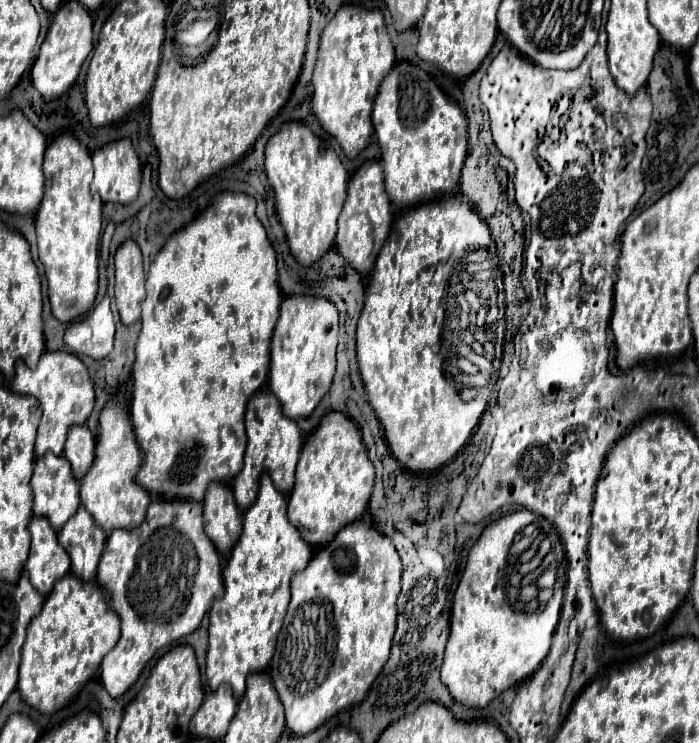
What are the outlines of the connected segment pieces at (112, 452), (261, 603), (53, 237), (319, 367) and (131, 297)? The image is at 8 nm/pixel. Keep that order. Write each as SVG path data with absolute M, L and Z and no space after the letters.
M110 397L108 405L100 415L100 437L96 443L96 461L86 477L80 481L80 499L88 513L94 517L94 523L100 525L106 533L114 529L136 529L144 517L150 503L150 493L134 481L136 471L140 469L142 455L132 433L128 419L128 405L118 397Z
M264 473L258 497L244 515L244 531L224 569L226 593L210 609L206 679L212 691L220 683L228 683L234 697L240 699L246 691L246 677L268 667L290 601L292 575L306 569L310 559L310 545L302 541L286 517L286 497L274 489L270 475Z
M60 133L44 155L46 191L34 217L38 237L38 257L46 269L48 297L58 321L68 323L86 313L98 293L100 275L100 235L102 201L90 195L92 161L90 153L70 133Z
M292 295L282 301L280 317L272 337L272 367L268 383L286 417L310 417L320 399L328 393L336 371L336 347L338 311L328 299Z
M128 239L114 255L114 301L124 325L140 321L144 291L144 267L140 247Z

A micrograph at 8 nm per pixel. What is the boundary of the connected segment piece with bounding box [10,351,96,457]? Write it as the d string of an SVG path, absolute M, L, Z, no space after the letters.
M44 353L40 357L38 367L32 371L26 367L24 361L18 361L16 365L16 377L10 385L10 389L18 395L34 395L42 409L42 419L38 427L36 437L36 457L44 457L46 453L62 455L64 443L68 437L68 431L72 425L84 425L94 409L96 393L94 383L88 375L86 365L72 353Z

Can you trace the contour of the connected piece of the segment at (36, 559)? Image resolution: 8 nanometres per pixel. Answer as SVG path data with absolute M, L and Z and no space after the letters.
M32 517L30 525L30 555L26 561L26 573L30 573L32 585L46 597L52 585L70 571L70 555L62 549L54 529L46 517Z

